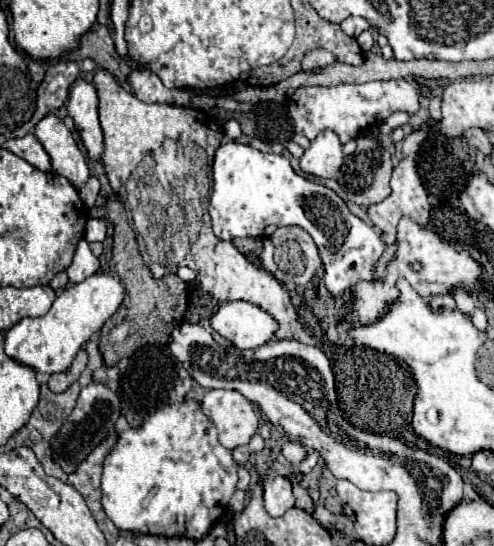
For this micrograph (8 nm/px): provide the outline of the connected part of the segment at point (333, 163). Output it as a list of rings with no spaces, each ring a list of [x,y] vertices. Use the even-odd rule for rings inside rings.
[[[331,130],[321,132],[301,156],[301,170],[311,176],[331,178],[343,164],[343,144]]]

